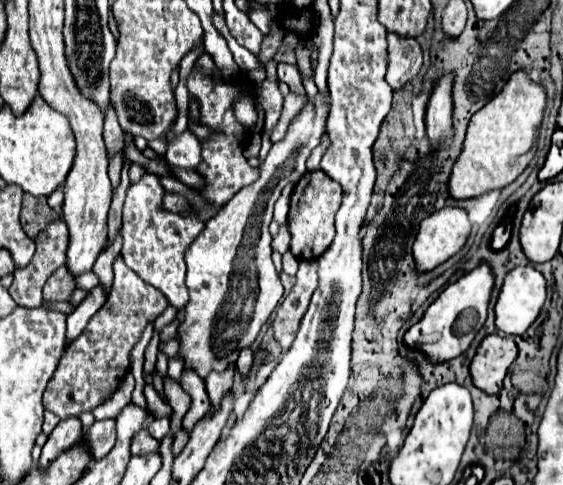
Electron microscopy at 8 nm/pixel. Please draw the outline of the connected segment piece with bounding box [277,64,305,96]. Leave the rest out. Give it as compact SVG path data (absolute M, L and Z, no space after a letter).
M279 64L279 66L277 66L277 76L279 76L281 82L285 82L285 84L289 86L291 92L305 96L305 88L303 88L303 84L301 84L301 76L299 76L297 68L293 68L293 66L289 66L289 64Z

